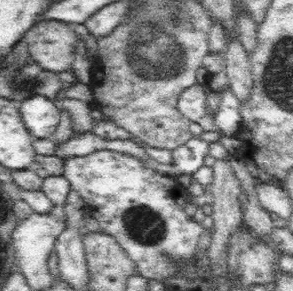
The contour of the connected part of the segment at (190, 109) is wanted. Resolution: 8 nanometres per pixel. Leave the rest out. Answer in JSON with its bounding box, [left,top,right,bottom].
[177,83,217,131]

